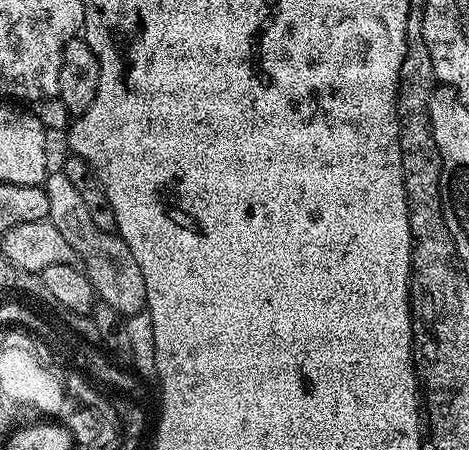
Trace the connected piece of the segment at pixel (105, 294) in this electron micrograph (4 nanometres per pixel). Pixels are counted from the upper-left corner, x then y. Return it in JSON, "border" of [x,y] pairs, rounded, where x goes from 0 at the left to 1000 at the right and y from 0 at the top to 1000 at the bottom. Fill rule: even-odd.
{"border":[[[107,378],[92,413],[104,458],[102,487],[113,493],[117,509],[126,509],[126,518],[134,518],[143,544],[160,553],[171,591],[194,624],[205,662],[252,691],[260,704],[292,698],[309,682],[309,627],[305,607],[296,607],[288,571],[279,571],[279,553],[271,553],[256,522],[211,509],[211,500],[194,491],[194,480],[186,476],[186,456],[177,456],[177,438],[168,438],[160,411],[151,411],[151,400],[139,391],[136,378]]]}

